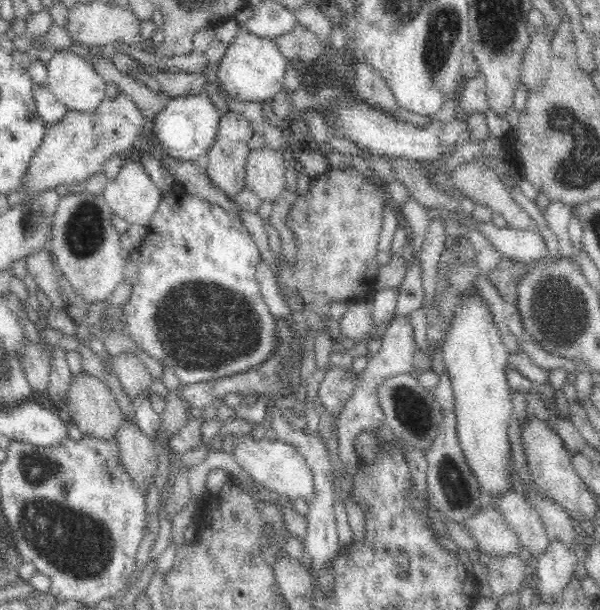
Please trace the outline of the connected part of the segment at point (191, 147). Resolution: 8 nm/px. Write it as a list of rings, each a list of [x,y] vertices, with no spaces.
[[[205,91],[172,98],[152,122],[157,141],[168,156],[179,161],[194,162],[209,151],[220,127],[220,113]]]

